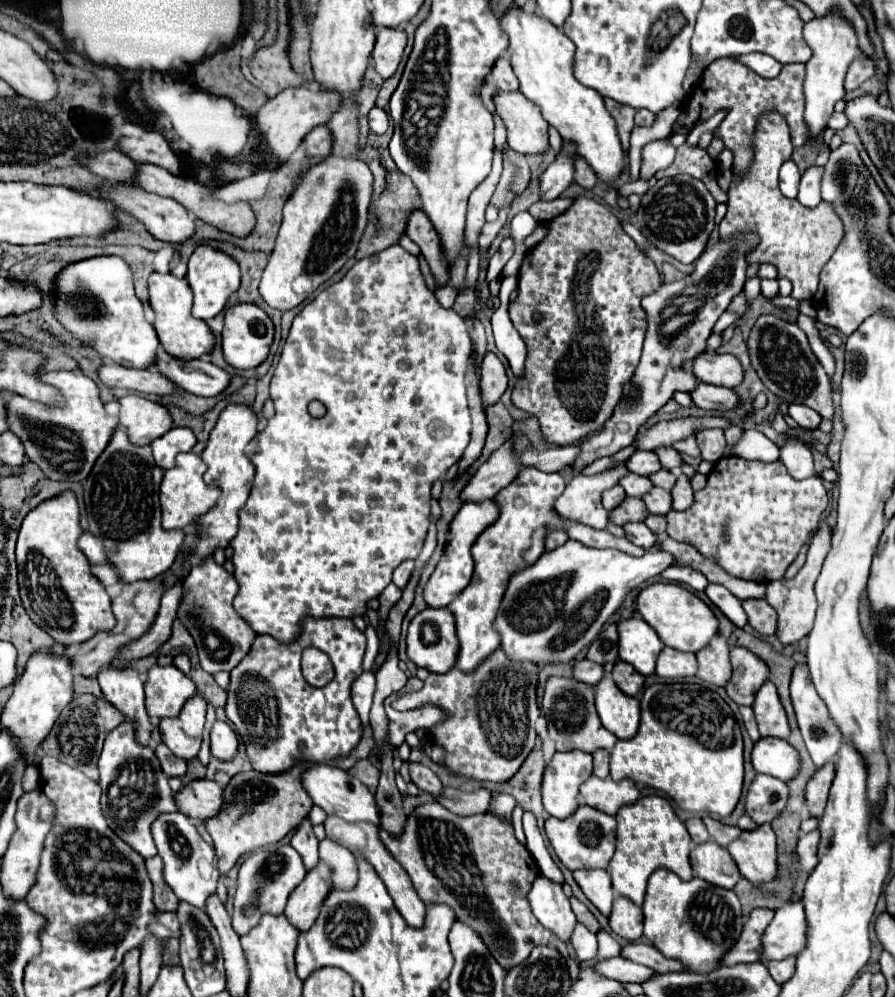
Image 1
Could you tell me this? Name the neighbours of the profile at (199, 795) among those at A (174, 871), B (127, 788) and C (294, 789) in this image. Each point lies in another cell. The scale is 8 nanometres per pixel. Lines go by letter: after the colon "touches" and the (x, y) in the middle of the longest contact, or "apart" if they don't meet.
A: touches (188, 815)
B: touches (174, 801)
C: touches (218, 809)

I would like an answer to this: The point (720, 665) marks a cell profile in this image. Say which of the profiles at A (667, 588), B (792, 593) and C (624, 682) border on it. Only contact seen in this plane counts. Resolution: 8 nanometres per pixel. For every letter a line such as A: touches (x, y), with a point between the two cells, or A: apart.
A: touches (707, 644)
B: apart
C: apart

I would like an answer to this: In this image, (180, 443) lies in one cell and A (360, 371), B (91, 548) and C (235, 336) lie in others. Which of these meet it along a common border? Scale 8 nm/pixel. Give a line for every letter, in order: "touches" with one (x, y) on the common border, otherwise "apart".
A: apart
B: apart
C: apart

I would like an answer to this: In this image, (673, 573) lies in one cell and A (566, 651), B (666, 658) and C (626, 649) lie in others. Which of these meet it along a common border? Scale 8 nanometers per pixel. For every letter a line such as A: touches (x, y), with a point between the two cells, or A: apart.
A: touches (664, 569)
B: apart
C: apart

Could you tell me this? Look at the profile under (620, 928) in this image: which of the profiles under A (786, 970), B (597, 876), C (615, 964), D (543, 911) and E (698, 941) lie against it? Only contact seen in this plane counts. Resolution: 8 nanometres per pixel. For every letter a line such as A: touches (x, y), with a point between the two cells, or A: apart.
A: apart
B: touches (612, 906)
C: apart
D: apart
E: touches (642, 920)

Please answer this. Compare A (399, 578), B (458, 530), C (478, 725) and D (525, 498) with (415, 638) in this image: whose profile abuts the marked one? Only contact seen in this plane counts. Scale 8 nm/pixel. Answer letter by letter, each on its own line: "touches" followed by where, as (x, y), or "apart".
A: apart
B: touches (437, 607)
C: touches (442, 673)
D: touches (455, 633)

